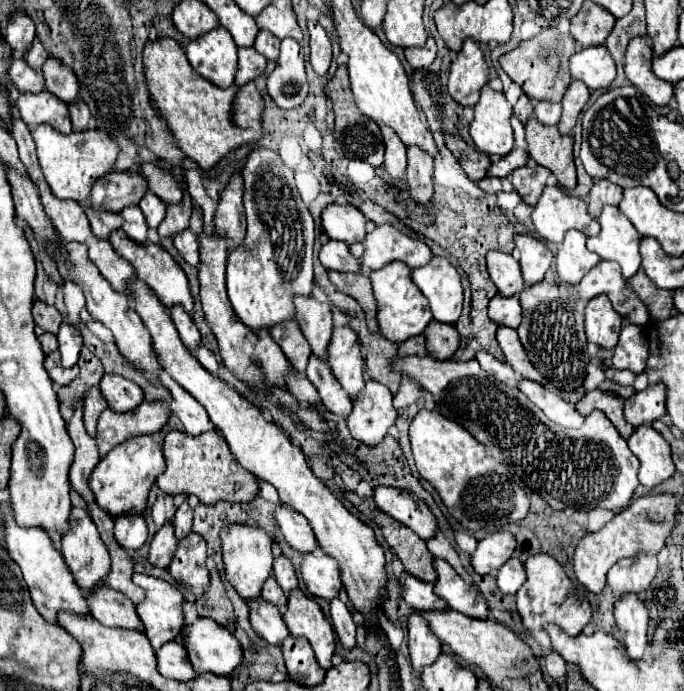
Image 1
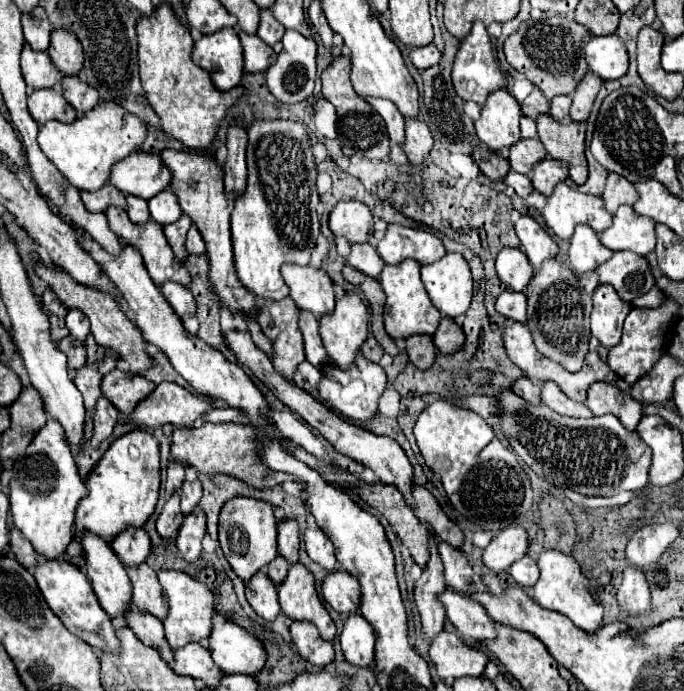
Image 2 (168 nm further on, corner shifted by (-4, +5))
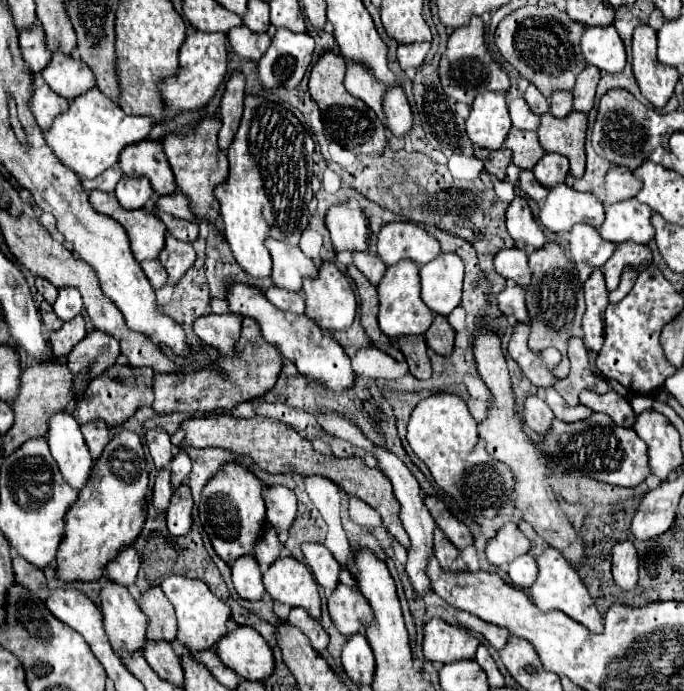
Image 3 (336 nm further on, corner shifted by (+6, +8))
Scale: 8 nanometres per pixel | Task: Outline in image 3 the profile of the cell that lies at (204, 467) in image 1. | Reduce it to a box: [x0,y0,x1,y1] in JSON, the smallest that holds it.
[181,415,409,549]

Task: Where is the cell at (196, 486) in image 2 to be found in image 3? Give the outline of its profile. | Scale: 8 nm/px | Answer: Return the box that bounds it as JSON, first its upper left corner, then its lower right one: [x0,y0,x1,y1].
[169,451,191,491]

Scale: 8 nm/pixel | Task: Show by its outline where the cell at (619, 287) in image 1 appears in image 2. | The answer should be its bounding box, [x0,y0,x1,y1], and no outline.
[597,250,655,302]

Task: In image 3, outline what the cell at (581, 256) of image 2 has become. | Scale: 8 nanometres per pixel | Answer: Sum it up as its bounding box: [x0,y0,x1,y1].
[569,223,615,267]

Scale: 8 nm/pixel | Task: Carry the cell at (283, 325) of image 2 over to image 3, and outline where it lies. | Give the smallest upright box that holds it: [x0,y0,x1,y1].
[153,317,283,413]

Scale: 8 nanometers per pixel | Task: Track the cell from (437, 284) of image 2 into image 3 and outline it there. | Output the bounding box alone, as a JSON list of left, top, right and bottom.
[419,253,463,315]

